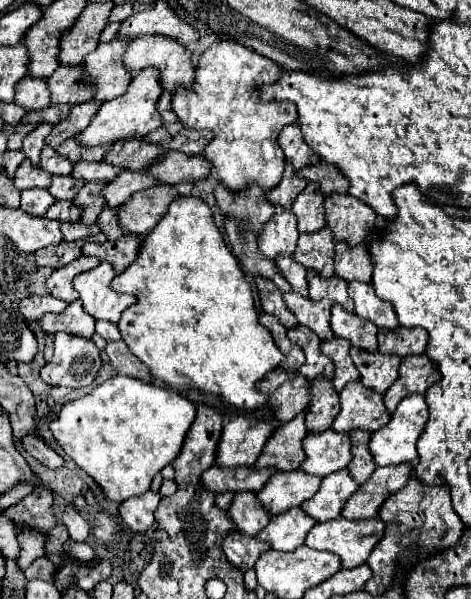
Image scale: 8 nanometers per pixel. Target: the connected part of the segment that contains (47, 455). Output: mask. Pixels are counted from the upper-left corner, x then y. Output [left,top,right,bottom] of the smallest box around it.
[21,436,63,470]

